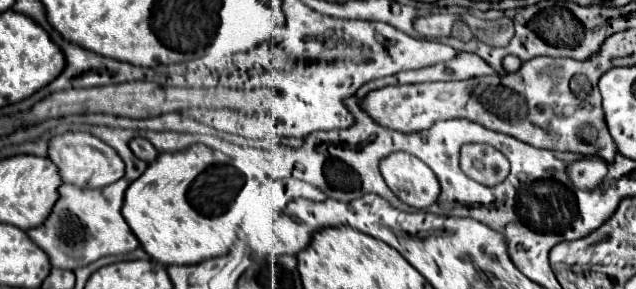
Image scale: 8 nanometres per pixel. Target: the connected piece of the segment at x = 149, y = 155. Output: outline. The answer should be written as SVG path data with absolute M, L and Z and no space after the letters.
M133 138L131 144L129 144L131 152L139 158L139 160L145 160L145 162L153 162L157 158L157 150L153 148L153 144L145 138Z

